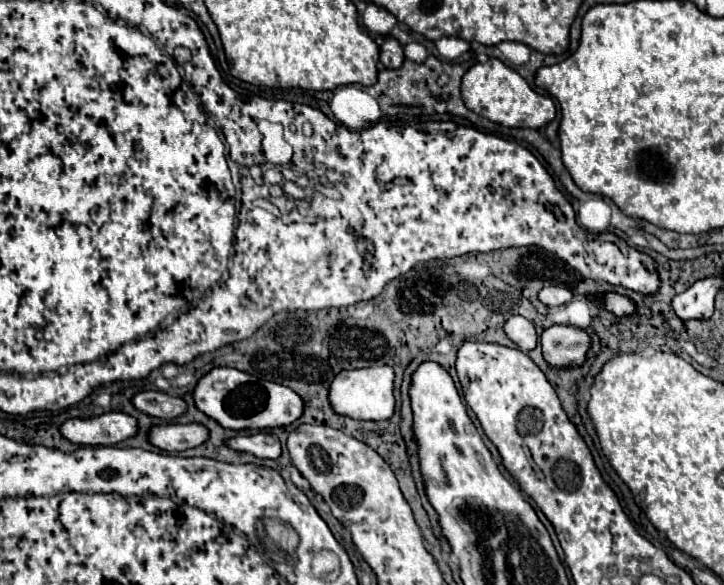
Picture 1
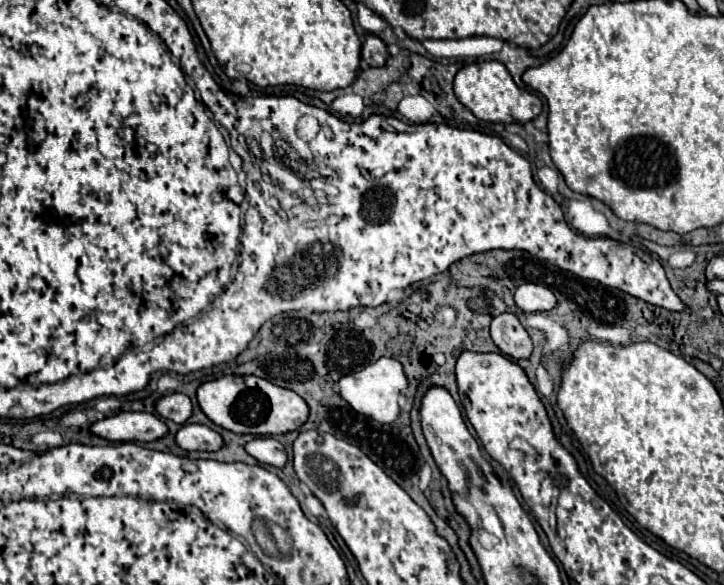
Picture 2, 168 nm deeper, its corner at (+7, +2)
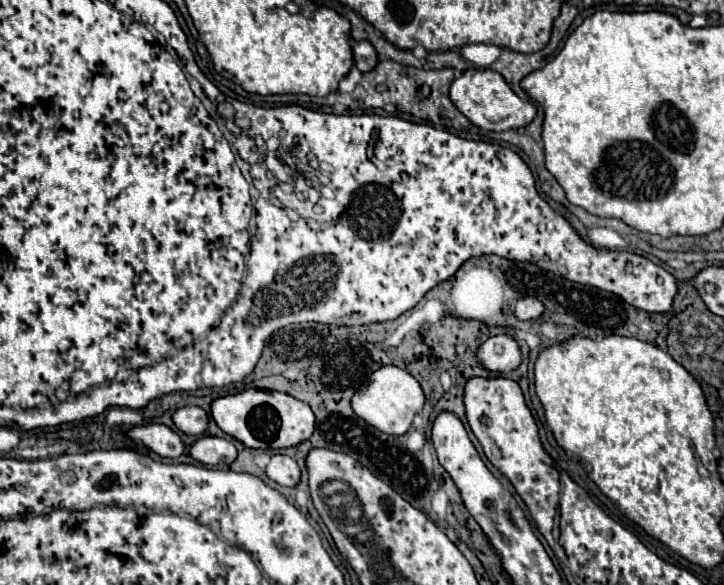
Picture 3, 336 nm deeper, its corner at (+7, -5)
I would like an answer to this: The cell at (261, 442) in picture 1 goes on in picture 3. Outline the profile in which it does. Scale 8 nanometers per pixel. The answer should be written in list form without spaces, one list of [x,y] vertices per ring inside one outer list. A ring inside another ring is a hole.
[[[274,453],[266,467],[266,475],[284,487],[294,487],[300,481],[300,469],[292,457]]]

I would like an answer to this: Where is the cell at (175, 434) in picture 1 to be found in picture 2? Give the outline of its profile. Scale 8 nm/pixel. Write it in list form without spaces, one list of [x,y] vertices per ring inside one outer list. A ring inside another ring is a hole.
[[[186,424],[178,430],[176,442],[182,450],[196,450],[196,452],[216,452],[224,446],[224,440],[218,432],[202,424]]]

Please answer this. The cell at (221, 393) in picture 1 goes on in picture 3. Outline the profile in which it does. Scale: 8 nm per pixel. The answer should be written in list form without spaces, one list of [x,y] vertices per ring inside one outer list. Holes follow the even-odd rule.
[[[246,389],[236,395],[224,395],[212,401],[210,413],[216,425],[224,433],[238,439],[246,447],[254,447],[254,449],[292,447],[292,445],[298,445],[300,441],[306,441],[314,431],[312,409],[306,403],[298,401],[296,397],[288,393],[278,393],[278,391]]]

